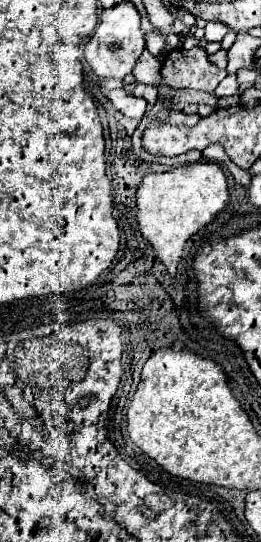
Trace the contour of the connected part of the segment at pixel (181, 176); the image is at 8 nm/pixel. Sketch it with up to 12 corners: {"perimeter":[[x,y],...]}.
{"perimeter":[[217,163],[145,175],[139,229],[175,275],[183,245],[229,205]]}

